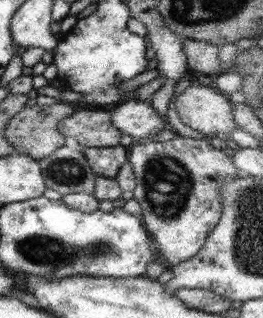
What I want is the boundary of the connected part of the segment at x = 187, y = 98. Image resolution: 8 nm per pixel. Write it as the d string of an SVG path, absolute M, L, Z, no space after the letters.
M192 83L174 100L180 119L206 136L230 137L237 128L229 96Z

